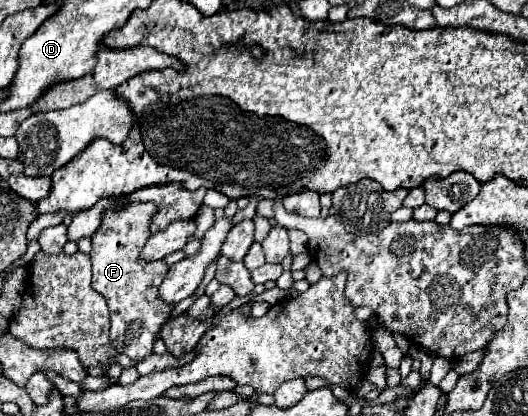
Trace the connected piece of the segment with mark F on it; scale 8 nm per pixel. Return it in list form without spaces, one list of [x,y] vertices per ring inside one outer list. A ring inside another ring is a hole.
[[[154,203],[128,205],[126,209],[106,209],[102,227],[92,235],[92,287],[102,293],[110,307],[110,341],[118,353],[140,361],[152,353],[152,339],[158,327],[166,321],[174,305],[158,301],[158,287],[164,281],[168,267],[162,261],[140,261],[140,251],[150,237],[148,223],[154,215]]]

